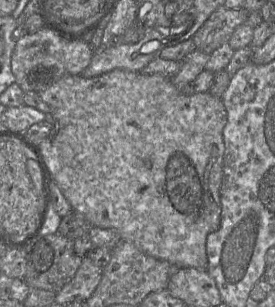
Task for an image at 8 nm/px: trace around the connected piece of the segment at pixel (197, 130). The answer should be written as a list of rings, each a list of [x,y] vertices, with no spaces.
[[[114,69],[91,78],[85,78],[82,75],[65,75],[49,88],[38,93],[52,108],[51,115],[48,116],[52,123],[52,130],[39,145],[40,151],[52,178],[72,209],[83,214],[93,227],[117,230],[121,240],[133,243],[149,256],[167,261],[176,268],[192,267],[207,270],[207,236],[217,231],[221,224],[220,190],[225,152],[223,129],[227,123],[227,111],[222,99],[214,97],[209,92],[186,95],[171,82],[170,77],[124,69]]]

